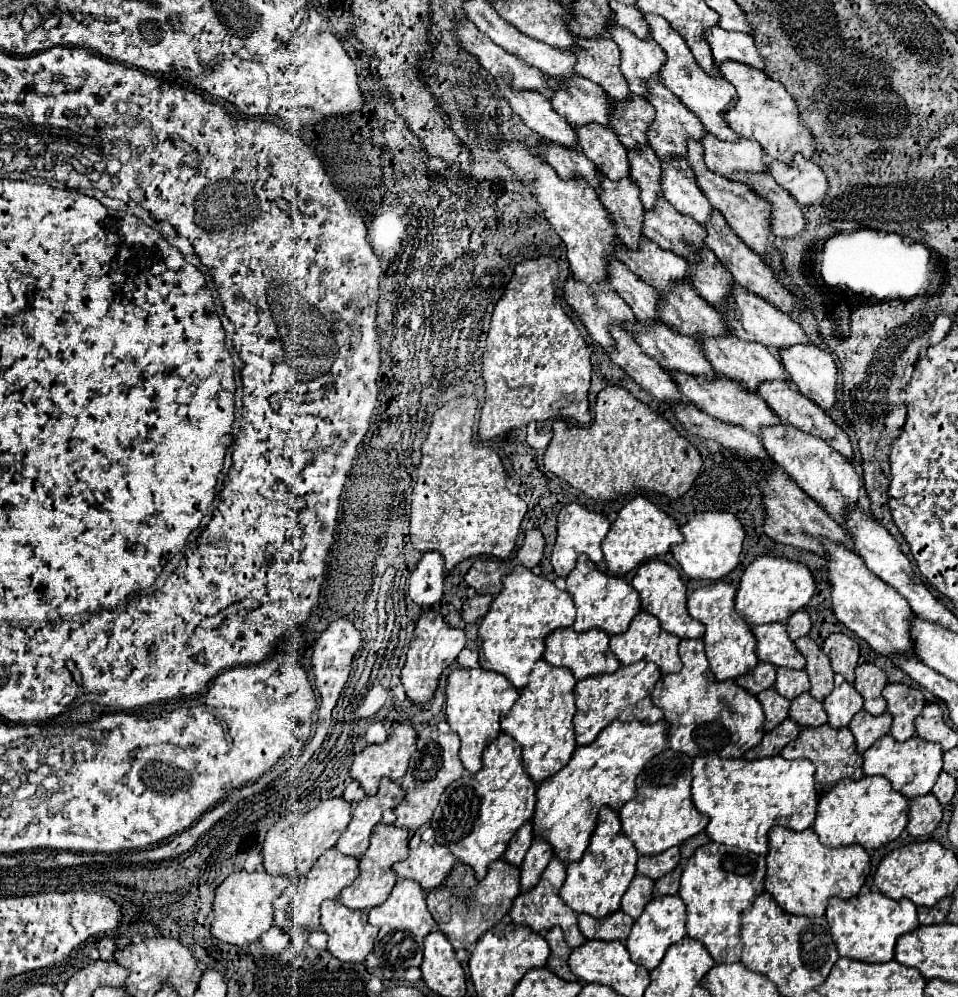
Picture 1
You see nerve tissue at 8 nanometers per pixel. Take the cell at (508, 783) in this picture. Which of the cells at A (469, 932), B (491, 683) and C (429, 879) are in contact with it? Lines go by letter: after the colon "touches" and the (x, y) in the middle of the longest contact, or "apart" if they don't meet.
A: touches (475, 871)
B: touches (482, 752)
C: touches (446, 848)

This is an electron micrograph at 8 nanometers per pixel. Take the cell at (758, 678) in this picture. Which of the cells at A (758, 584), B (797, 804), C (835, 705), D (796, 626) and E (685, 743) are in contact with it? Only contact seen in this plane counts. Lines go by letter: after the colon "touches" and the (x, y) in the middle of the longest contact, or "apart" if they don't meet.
A: apart
B: apart
C: apart
D: apart
E: touches (744, 688)

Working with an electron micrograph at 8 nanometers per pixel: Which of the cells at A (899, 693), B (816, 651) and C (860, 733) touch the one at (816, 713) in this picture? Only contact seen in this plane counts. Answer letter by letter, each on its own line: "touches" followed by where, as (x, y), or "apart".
A: apart
B: touches (814, 697)
C: apart

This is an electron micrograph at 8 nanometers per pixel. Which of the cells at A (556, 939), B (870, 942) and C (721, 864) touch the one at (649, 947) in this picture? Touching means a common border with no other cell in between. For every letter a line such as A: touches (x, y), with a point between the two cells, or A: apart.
A: apart
B: apart
C: touches (685, 912)

